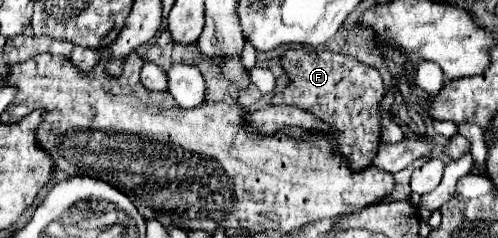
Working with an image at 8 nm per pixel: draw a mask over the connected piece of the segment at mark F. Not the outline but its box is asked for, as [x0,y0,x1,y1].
[272,49,386,171]

